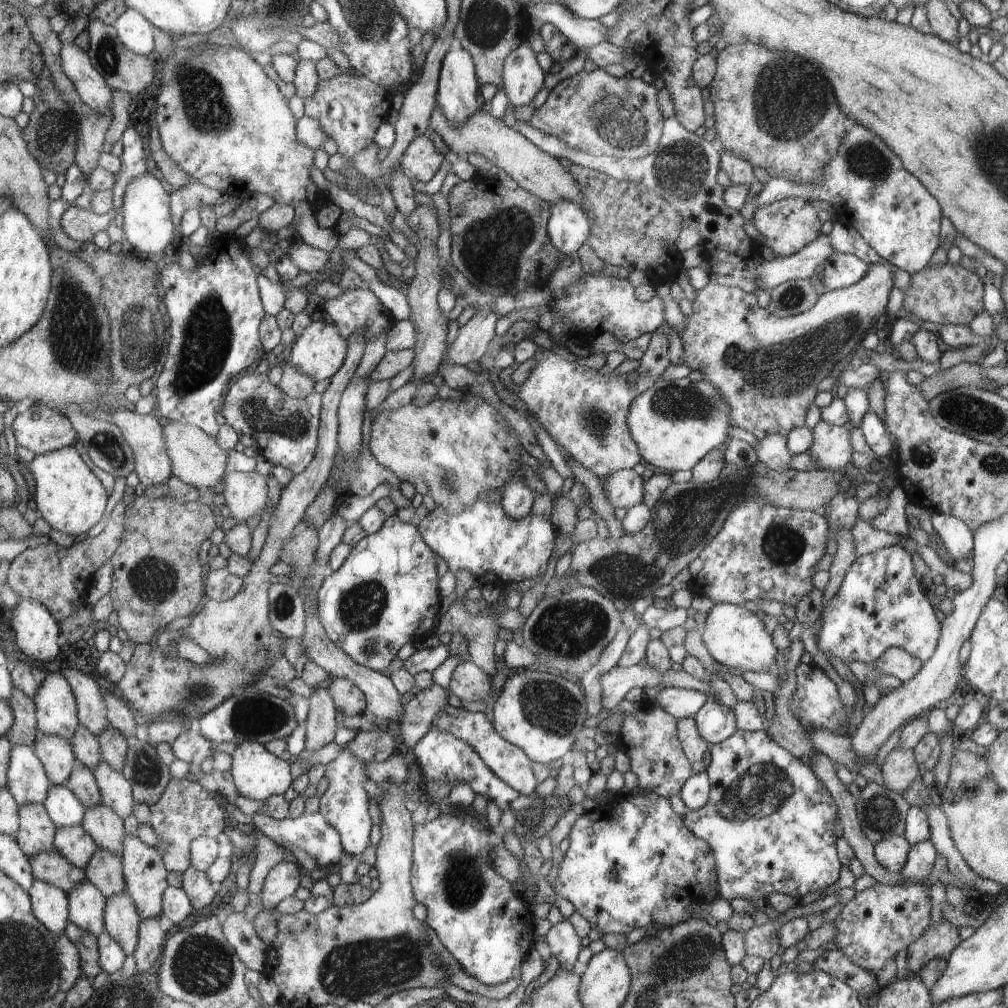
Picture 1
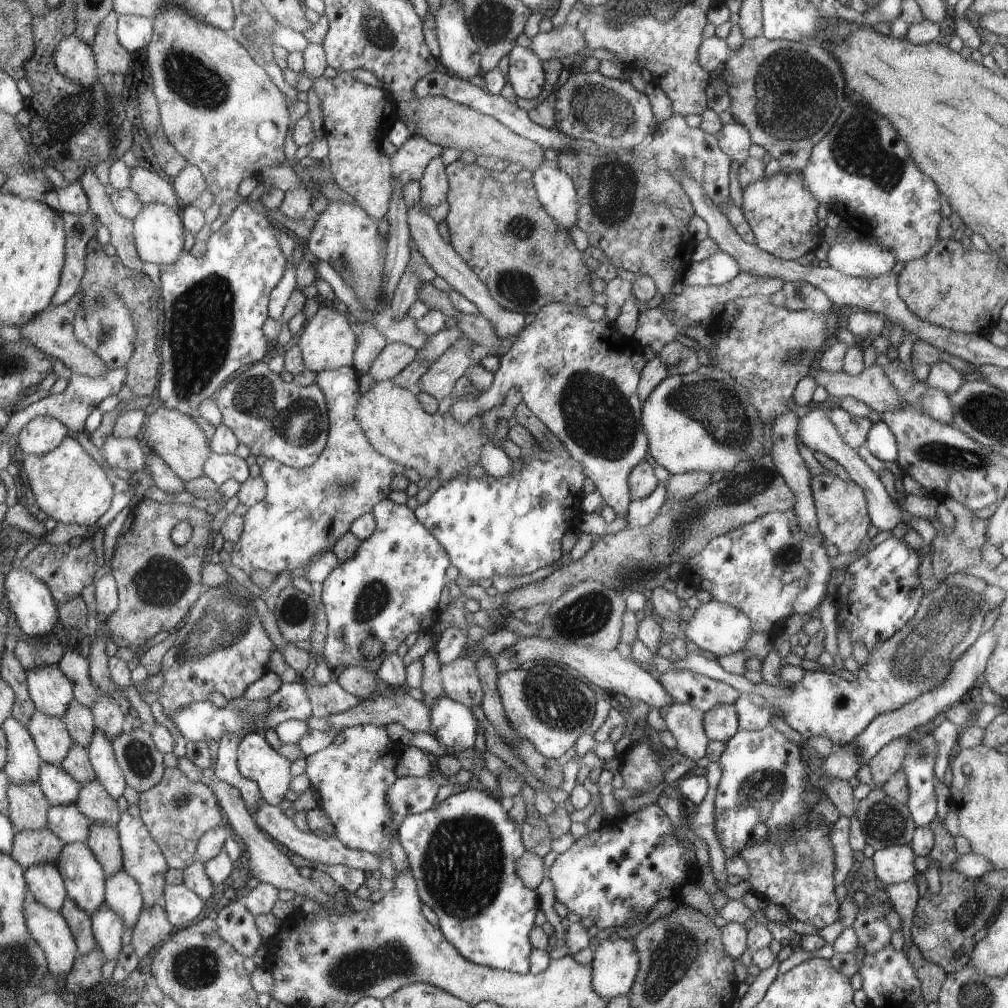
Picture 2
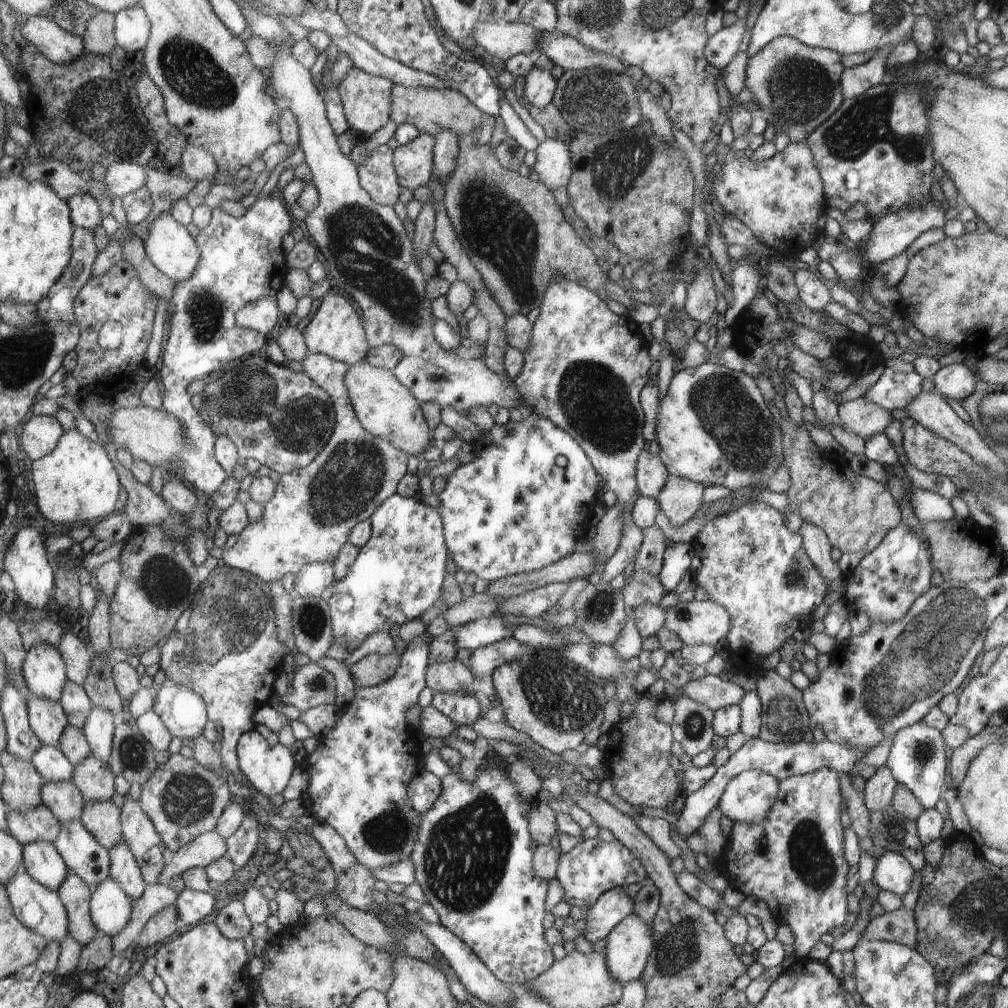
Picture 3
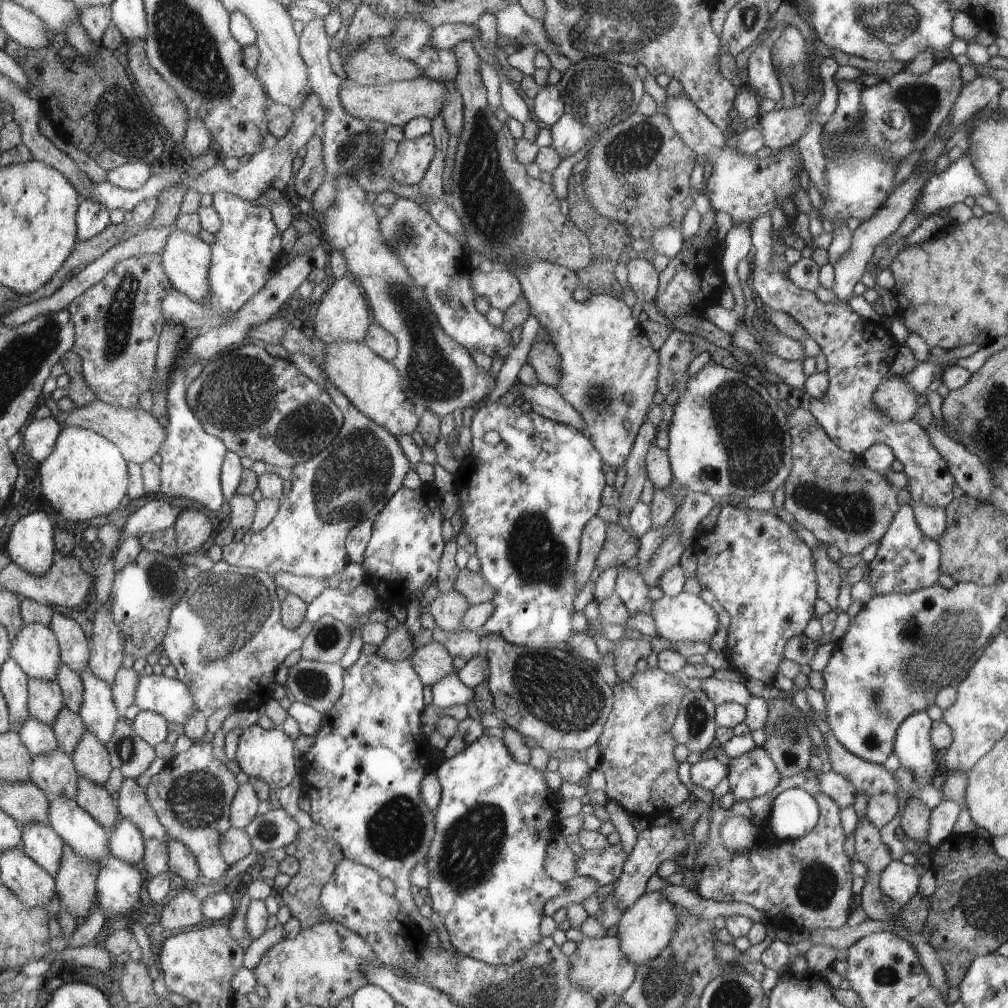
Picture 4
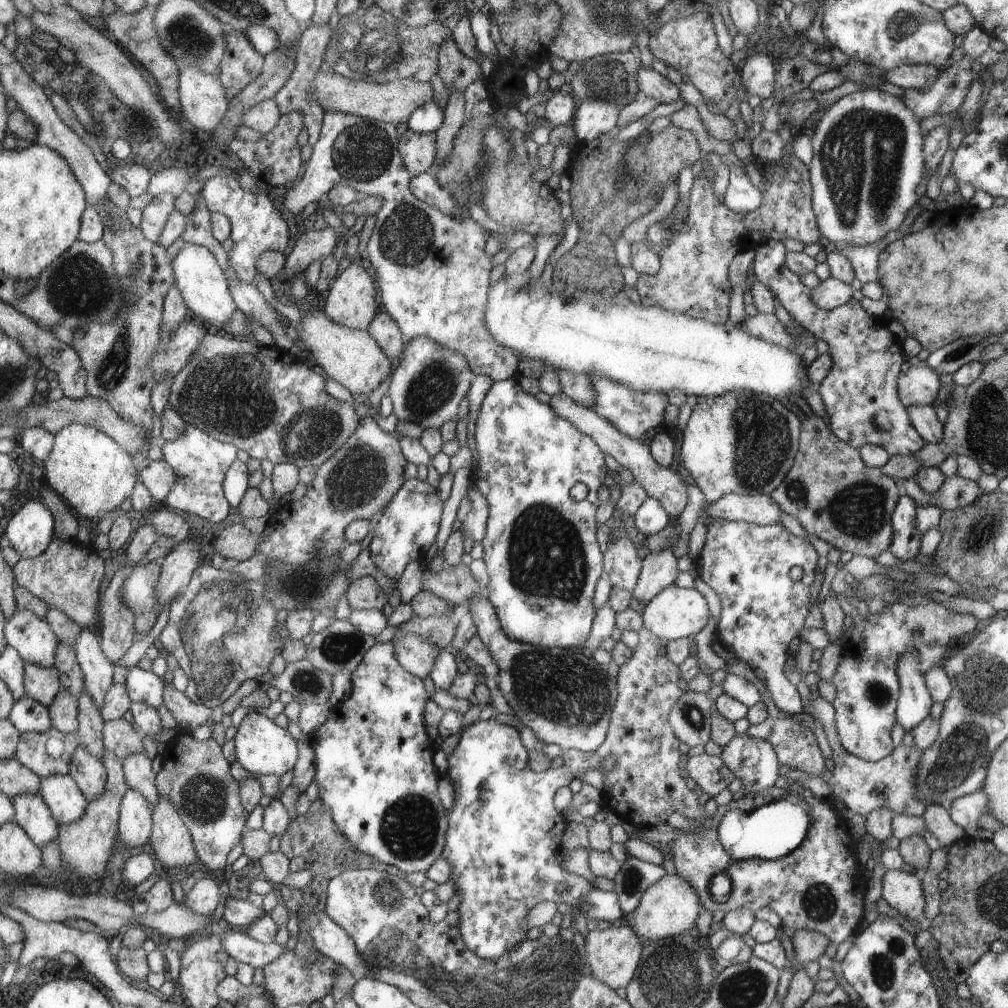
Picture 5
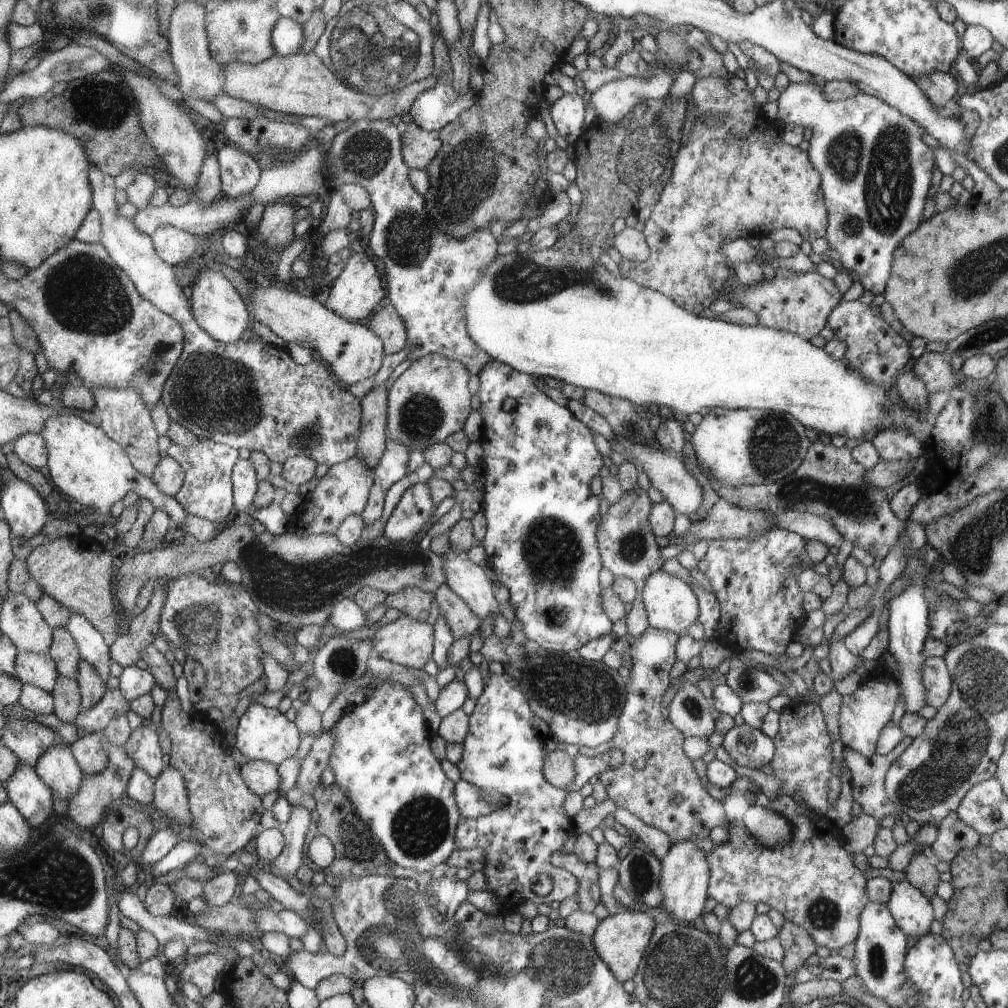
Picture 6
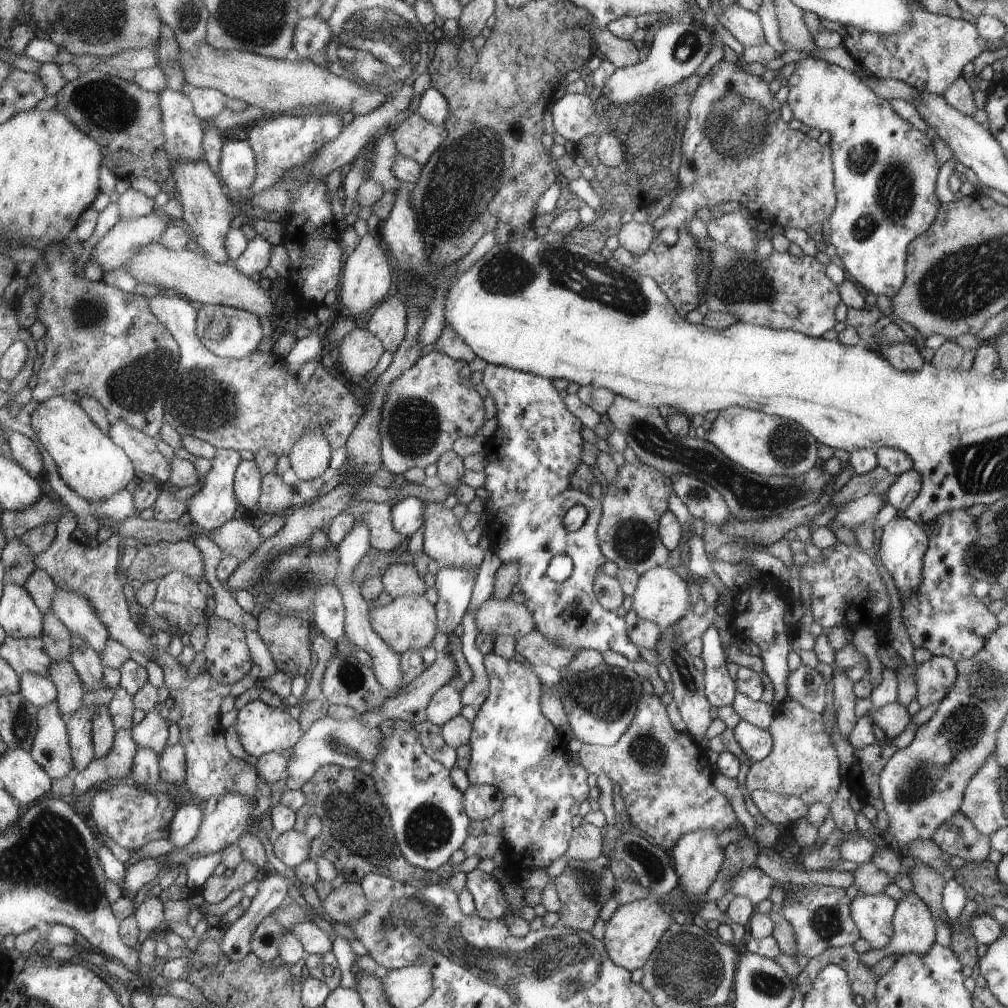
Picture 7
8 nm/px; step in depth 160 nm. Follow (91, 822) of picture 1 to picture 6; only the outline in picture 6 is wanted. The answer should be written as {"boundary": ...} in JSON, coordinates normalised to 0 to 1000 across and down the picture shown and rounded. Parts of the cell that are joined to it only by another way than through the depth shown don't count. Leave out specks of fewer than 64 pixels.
{"boundary":[[[80,653],[78,668],[74,673],[80,688],[80,705],[88,705],[95,700],[105,687],[105,678],[89,658]]]}

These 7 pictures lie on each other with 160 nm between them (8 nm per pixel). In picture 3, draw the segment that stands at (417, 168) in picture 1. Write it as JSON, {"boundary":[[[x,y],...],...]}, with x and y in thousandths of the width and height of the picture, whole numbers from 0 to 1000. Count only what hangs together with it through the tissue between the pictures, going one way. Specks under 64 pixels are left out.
{"boundary":[[[418,132],[415,137],[390,150],[390,163],[398,187],[414,188],[425,184],[432,164],[432,137]]]}

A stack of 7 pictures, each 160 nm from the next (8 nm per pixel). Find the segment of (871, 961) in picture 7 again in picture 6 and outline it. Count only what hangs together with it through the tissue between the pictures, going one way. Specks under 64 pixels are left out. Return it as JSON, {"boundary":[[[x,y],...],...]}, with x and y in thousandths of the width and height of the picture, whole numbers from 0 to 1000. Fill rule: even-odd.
{"boundary":[[[901,872],[885,876],[880,900],[900,928],[914,930],[923,926],[923,917],[928,912],[925,896]],[[808,946],[798,953],[798,956],[789,964],[792,975],[799,975],[808,971],[825,971],[835,975],[848,966],[848,960],[843,951],[831,946],[824,946],[816,950]]]}

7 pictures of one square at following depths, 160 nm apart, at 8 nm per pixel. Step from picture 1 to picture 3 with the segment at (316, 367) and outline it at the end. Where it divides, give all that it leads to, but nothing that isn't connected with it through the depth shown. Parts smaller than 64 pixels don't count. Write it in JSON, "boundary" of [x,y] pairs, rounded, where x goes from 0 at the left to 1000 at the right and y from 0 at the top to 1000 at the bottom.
{"boundary":[[[333,290],[333,292],[327,291],[321,294],[313,312],[302,325],[301,335],[307,349],[323,351],[333,358],[351,363],[362,357],[364,348],[367,346],[363,329],[363,325],[359,325],[357,313],[351,308],[351,304],[347,302],[347,298]]]}

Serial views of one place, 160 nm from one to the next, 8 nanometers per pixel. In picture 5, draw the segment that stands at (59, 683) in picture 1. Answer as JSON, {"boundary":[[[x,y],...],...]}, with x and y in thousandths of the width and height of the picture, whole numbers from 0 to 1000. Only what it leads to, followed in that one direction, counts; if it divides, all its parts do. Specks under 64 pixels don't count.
{"boundary":[[[17,604],[12,613],[7,613],[6,635],[23,657],[54,661],[59,637],[45,615],[34,607]]]}

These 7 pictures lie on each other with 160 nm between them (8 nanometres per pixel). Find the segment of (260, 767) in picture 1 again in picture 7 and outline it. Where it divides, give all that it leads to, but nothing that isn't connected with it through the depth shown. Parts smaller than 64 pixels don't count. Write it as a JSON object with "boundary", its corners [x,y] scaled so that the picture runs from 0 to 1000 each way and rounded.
{"boundary":[[[258,694],[250,695],[236,705],[232,722],[243,746],[255,752],[270,745],[284,749],[285,744],[301,732],[298,717],[288,710],[286,703],[277,705]]]}

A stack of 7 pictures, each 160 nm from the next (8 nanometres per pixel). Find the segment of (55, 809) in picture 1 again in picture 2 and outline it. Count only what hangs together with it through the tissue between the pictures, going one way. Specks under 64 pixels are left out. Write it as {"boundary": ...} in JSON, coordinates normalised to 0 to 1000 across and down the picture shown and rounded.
{"boundary":[[[42,756],[38,772],[37,776],[43,782],[44,789],[50,794],[50,798],[62,798],[62,800],[75,798],[79,776],[75,776],[67,766],[64,766],[61,758]]]}

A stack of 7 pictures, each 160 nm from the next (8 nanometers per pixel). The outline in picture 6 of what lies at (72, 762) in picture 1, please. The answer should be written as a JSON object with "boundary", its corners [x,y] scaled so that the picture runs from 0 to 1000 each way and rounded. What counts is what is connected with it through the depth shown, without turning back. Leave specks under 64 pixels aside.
{"boundary":[[[18,647],[15,672],[22,679],[34,680],[52,688],[59,675],[59,666],[50,649]]]}

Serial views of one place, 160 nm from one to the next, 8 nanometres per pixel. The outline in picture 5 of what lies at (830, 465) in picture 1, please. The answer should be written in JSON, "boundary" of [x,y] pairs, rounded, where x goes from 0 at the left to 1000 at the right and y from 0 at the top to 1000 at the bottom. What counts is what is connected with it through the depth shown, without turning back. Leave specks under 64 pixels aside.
{"boundary":[[[910,353],[900,354],[891,373],[891,390],[898,405],[907,401],[926,403],[933,385],[935,382],[931,369],[927,369]]]}

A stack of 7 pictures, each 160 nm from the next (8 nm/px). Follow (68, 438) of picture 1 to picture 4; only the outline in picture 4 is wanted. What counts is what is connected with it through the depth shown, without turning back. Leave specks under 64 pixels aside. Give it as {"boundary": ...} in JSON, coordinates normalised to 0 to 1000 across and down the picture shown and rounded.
{"boundary":[[[53,414],[34,416],[26,425],[22,439],[33,458],[40,460],[55,446],[62,425]]]}

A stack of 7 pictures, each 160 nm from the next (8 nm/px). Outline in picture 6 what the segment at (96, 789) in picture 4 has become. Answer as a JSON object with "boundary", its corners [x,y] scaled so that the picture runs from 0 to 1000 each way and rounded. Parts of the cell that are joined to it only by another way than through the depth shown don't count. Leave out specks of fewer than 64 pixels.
{"boundary":[[[97,727],[95,730],[79,731],[69,739],[70,747],[84,769],[94,769],[106,762],[106,748],[102,743],[105,736],[102,727]]]}

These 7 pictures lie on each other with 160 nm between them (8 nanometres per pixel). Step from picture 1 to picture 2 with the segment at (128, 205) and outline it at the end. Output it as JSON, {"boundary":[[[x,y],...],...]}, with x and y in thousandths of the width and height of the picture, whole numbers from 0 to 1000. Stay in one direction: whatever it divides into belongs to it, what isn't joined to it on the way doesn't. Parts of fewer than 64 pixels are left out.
{"boundary":[[[159,200],[143,203],[141,210],[135,214],[133,222],[133,239],[137,254],[143,261],[153,261],[157,264],[171,264],[177,260],[183,250],[183,224],[178,209]]]}

